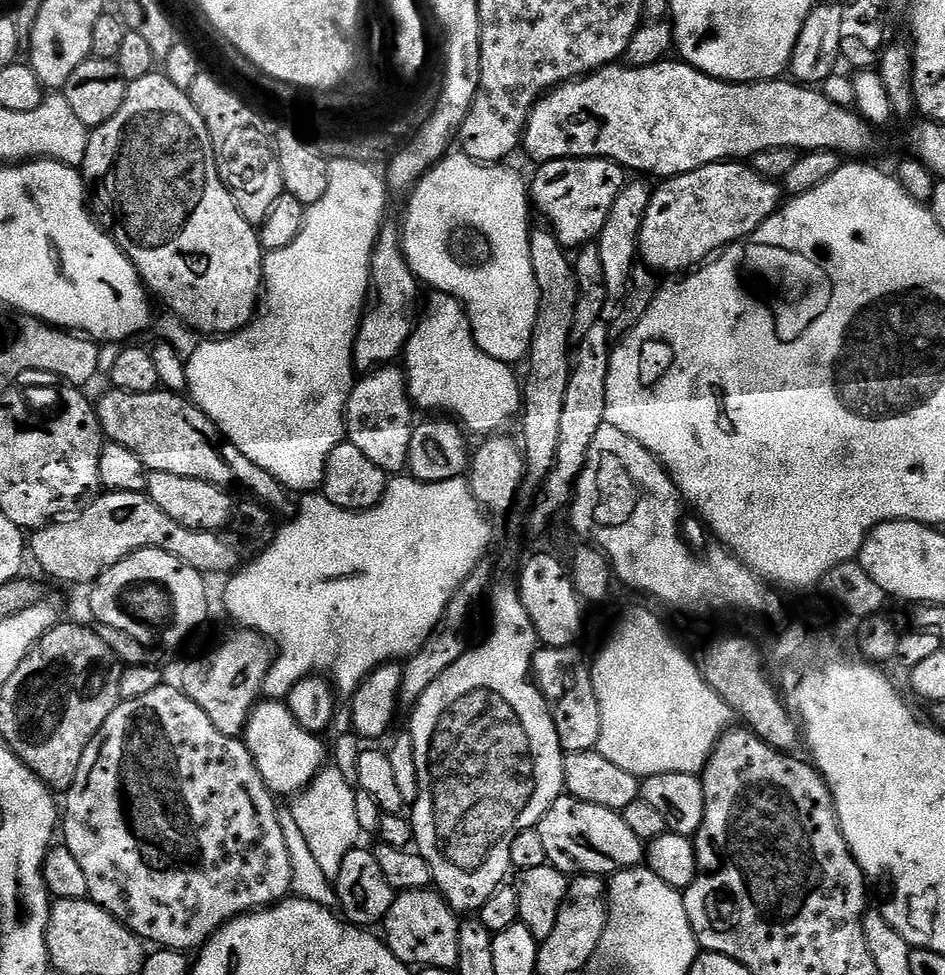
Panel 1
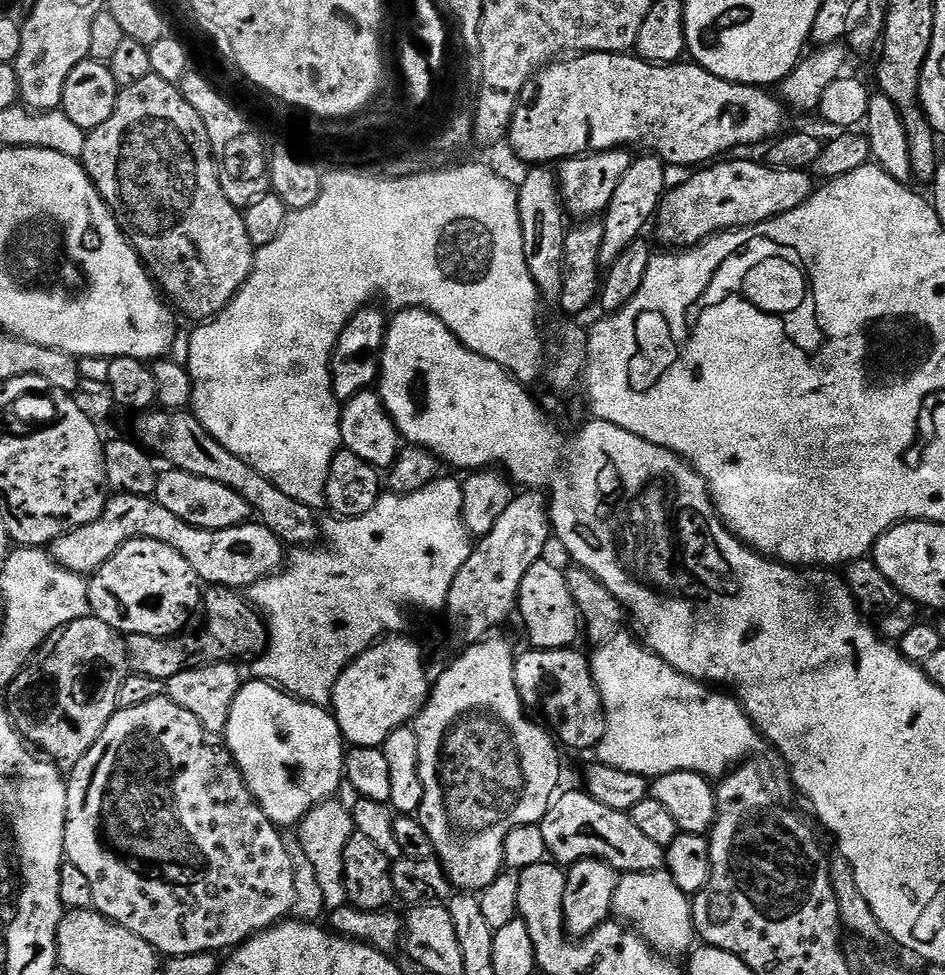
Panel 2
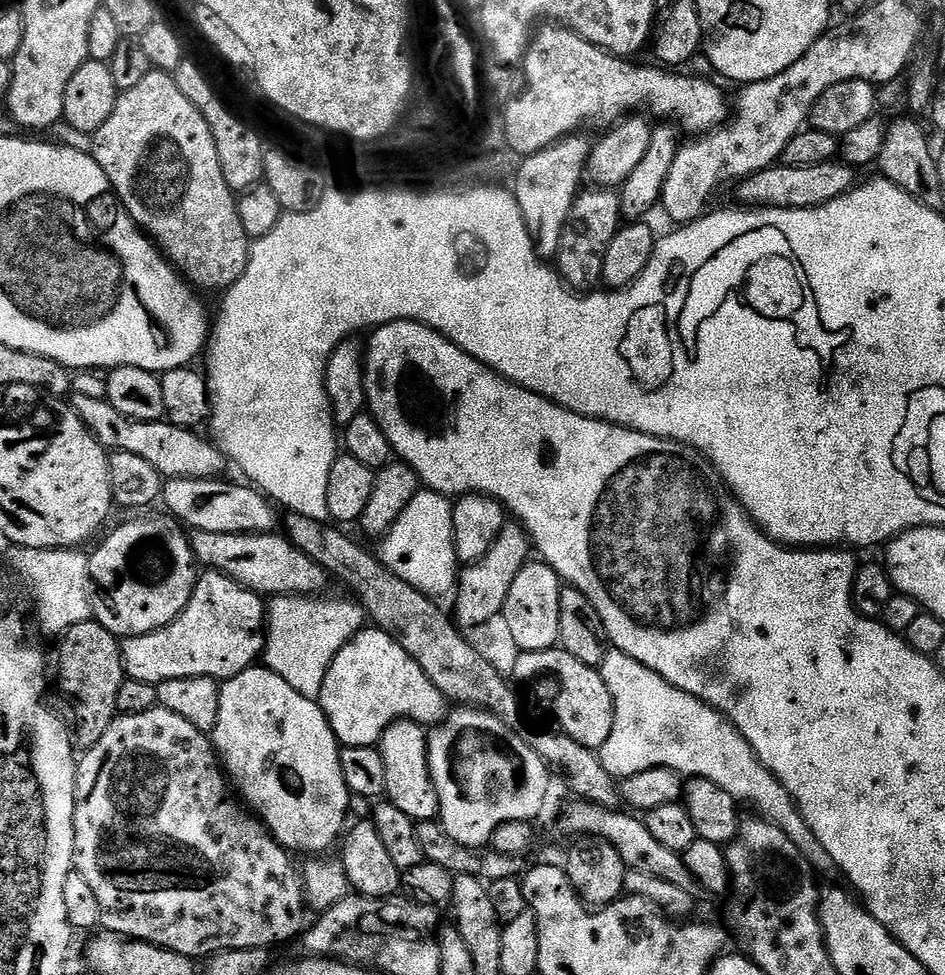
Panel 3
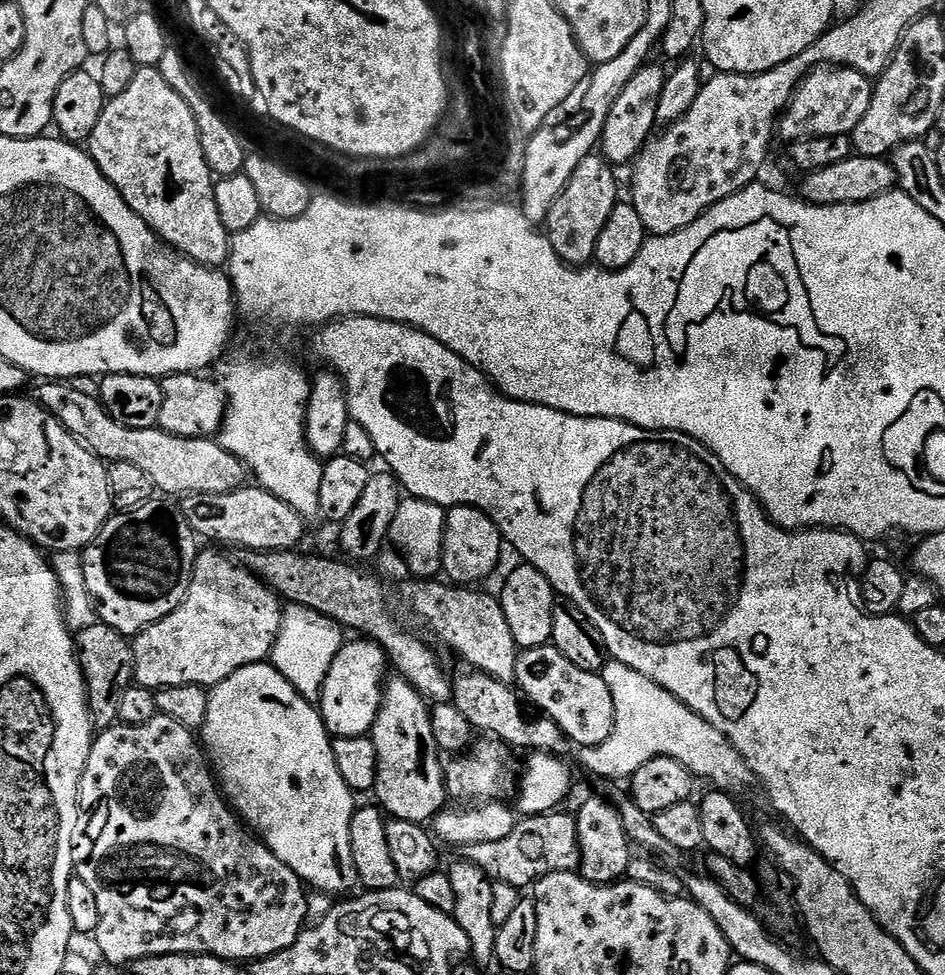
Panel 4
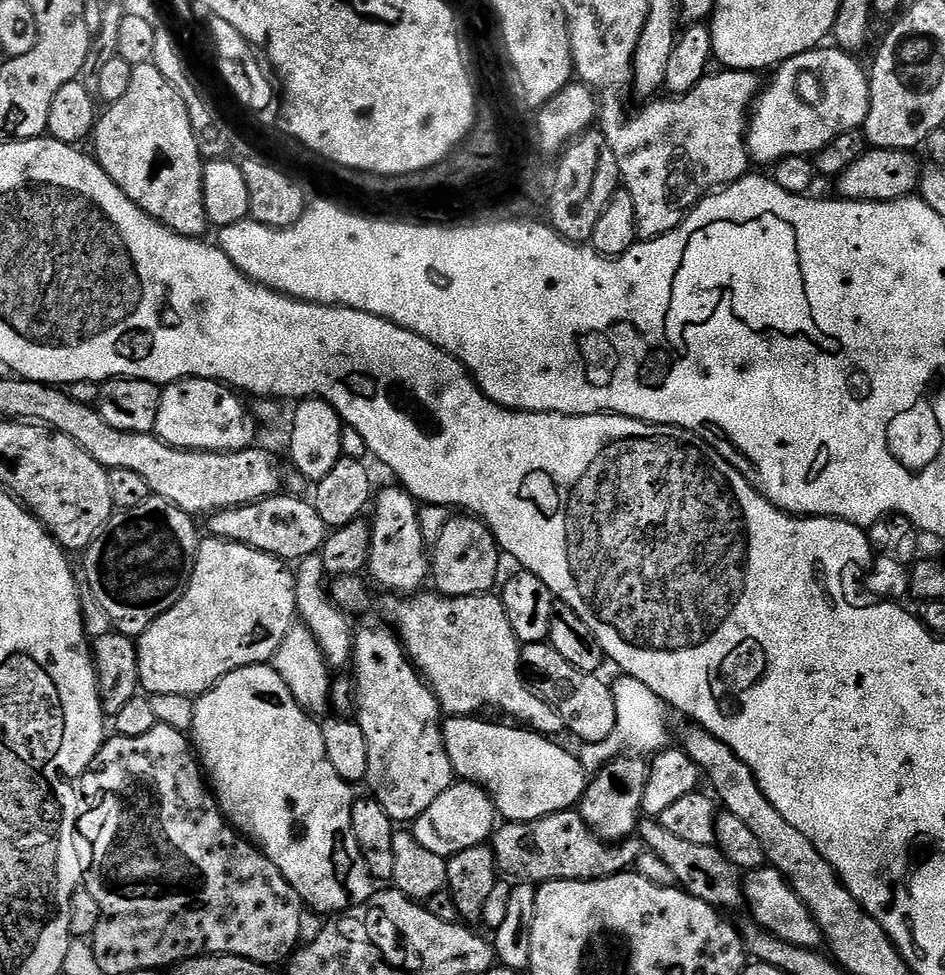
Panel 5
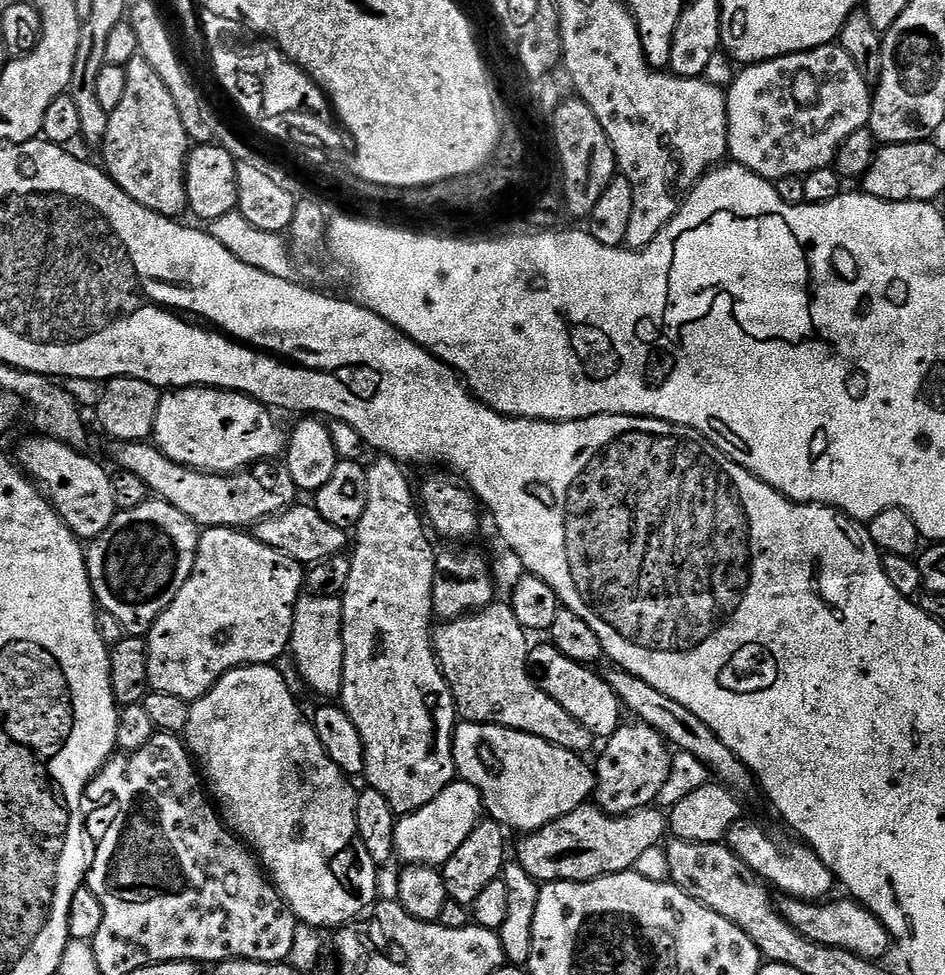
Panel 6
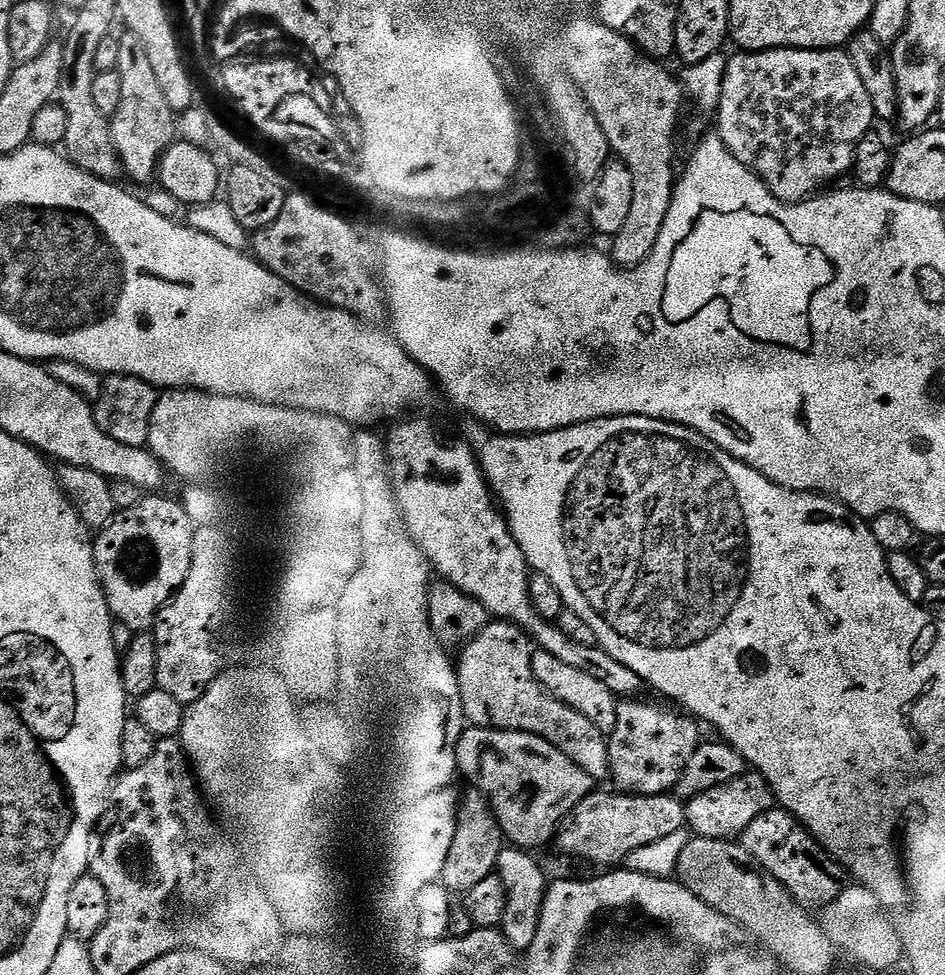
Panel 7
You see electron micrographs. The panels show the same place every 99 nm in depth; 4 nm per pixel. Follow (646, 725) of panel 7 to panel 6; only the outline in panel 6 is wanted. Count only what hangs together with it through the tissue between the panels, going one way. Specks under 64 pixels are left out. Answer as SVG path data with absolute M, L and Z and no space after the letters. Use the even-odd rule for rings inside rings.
M639 722L621 723L619 730L613 736L603 741L604 749L600 757L594 760L596 773L596 791L594 803L606 814L625 816L657 803L670 776L670 766L674 755L668 741L650 726Z

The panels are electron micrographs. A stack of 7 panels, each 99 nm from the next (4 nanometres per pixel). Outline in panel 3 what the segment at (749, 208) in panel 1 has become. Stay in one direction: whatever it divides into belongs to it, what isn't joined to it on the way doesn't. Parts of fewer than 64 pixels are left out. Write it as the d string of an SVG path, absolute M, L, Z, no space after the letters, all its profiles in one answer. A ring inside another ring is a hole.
M839 159L818 166L786 166L781 163L739 181L734 191L741 205L770 208L817 208L834 202L834 198L847 196L858 183L857 169Z

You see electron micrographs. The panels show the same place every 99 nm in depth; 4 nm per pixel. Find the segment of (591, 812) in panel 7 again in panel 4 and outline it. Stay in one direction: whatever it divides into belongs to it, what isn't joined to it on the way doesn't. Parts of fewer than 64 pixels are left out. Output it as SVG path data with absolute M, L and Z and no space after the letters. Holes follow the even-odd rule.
M564 810L546 812L542 816L524 816L517 819L514 830L499 842L478 842L466 844L462 848L463 859L469 860L478 870L482 870L497 884L509 884L521 890L531 889L537 880L559 872L574 872L580 866L580 847L575 815L567 816Z

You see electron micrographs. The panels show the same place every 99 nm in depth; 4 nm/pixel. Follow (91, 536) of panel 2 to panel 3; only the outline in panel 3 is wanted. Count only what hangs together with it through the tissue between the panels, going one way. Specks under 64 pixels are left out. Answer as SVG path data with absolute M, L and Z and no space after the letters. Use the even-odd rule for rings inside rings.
M202 530L201 532L193 531L190 539L192 553L196 556L197 565L213 572L226 574L231 580L238 582L244 588L249 588L261 598L275 598L277 596L315 597L317 594L323 593L320 591L330 583L328 571L322 566L318 566L318 562L306 558L306 554L302 554L302 550L295 548L288 541L287 536L283 534L249 534L247 532L218 534L210 530Z

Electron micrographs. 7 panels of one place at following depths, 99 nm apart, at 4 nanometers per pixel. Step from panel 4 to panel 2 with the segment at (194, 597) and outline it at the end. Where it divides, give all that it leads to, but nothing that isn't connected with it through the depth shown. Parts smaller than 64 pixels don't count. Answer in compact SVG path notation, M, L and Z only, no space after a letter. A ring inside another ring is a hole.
M209 587L202 596L203 611L208 611L204 616L204 629L197 636L177 634L171 638L158 636L143 636L131 634L125 639L124 645L128 651L128 662L132 672L146 674L146 678L158 678L168 681L174 674L182 674L191 668L203 668L206 664L223 664L225 662L243 661L243 656L255 657L263 653L266 648L266 625L259 612L239 591L231 588Z

